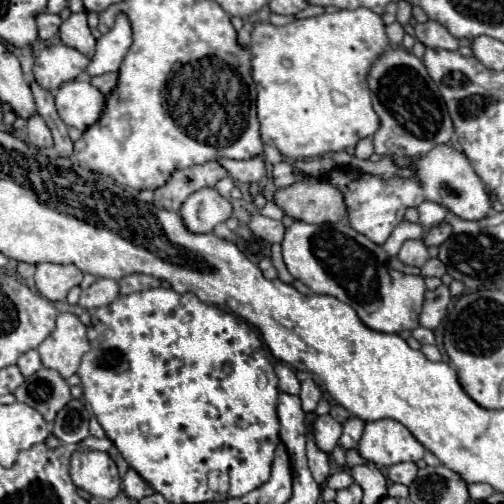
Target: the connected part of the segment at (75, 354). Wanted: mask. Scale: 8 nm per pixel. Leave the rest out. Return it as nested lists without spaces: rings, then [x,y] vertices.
[[[58,314],[56,330],[38,346],[44,368],[56,370],[62,378],[76,374],[80,358],[88,352],[86,326],[74,314]]]

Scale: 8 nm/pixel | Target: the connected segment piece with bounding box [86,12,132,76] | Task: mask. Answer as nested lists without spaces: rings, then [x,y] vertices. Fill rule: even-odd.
[[[118,14],[112,30],[104,34],[96,44],[96,54],[90,60],[86,72],[90,76],[102,76],[108,72],[118,72],[120,62],[124,60],[132,44],[132,28],[126,14]]]

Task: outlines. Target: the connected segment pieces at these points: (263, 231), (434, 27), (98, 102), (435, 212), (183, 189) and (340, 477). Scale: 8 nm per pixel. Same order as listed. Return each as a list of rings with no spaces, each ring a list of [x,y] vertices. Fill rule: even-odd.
[[[254,214],[252,220],[248,222],[248,228],[262,240],[270,242],[270,244],[276,244],[276,242],[282,242],[284,238],[284,226],[282,222],[278,220],[272,220],[272,218],[266,218],[266,216],[260,216],[260,214]]]
[[[428,20],[424,24],[416,24],[416,38],[426,46],[426,48],[444,48],[444,50],[458,50],[458,40],[442,26],[436,24],[434,20]]]
[[[86,80],[64,82],[54,98],[56,110],[64,124],[74,126],[78,130],[84,130],[88,128],[88,124],[94,124],[104,110],[104,94],[98,92]]]
[[[424,202],[418,206],[418,214],[420,214],[420,224],[424,228],[432,228],[438,226],[440,222],[446,220],[446,208],[442,208],[440,204],[432,204],[432,202]]]
[[[208,162],[202,166],[192,166],[192,168],[174,172],[172,178],[168,180],[168,184],[164,184],[164,188],[158,188],[154,192],[154,204],[158,208],[178,212],[182,202],[190,194],[194,194],[202,188],[214,188],[216,182],[226,176],[228,176],[228,172],[218,162]]]
[[[340,470],[340,472],[336,472],[336,474],[332,474],[332,476],[328,478],[328,486],[334,488],[334,490],[348,488],[352,482],[354,482],[354,480],[350,478],[350,474],[348,474],[346,470]]]

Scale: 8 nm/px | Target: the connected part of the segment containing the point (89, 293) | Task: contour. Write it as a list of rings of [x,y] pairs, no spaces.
[[[100,278],[90,288],[82,290],[78,306],[92,310],[92,308],[108,306],[116,298],[118,298],[118,282],[110,280],[110,278]]]

